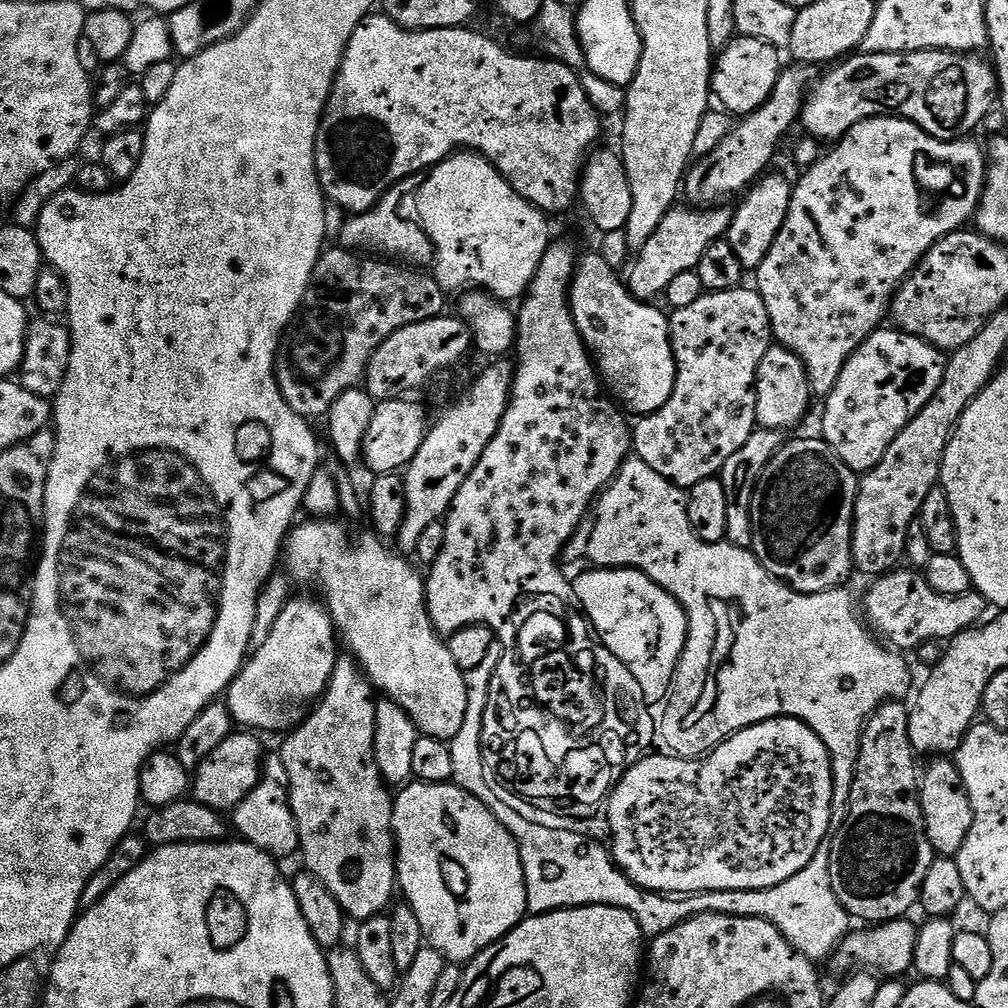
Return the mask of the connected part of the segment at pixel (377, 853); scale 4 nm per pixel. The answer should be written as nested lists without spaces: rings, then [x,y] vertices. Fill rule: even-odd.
[[[341,655],[333,668],[332,677],[327,683],[327,688],[323,691],[322,699],[315,705],[315,707],[317,706],[316,713],[300,729],[297,727],[295,730],[289,731],[283,737],[283,739],[285,738],[284,745],[278,749],[279,758],[286,766],[286,774],[288,775],[288,797],[292,803],[292,813],[296,819],[298,834],[300,835],[299,855],[301,857],[304,856],[303,867],[307,871],[314,873],[324,883],[326,890],[330,890],[330,894],[334,894],[334,898],[338,898],[345,917],[361,922],[370,919],[371,916],[381,915],[385,911],[384,907],[392,900],[392,891],[395,893],[398,888],[398,877],[396,875],[396,862],[398,857],[396,854],[396,841],[392,830],[392,805],[394,803],[394,796],[393,793],[390,794],[387,792],[389,789],[386,787],[384,777],[380,775],[378,762],[374,754],[377,703],[378,696],[373,689],[372,681],[364,675],[360,665],[356,663],[351,655]]]

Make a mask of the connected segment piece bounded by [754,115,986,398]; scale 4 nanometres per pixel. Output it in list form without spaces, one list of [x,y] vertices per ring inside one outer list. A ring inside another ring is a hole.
[[[872,116],[869,120],[859,120],[854,127],[843,136],[841,140],[835,141],[834,146],[828,153],[826,151],[814,161],[812,165],[805,167],[800,173],[800,181],[795,181],[792,197],[790,198],[790,210],[786,214],[786,222],[782,222],[782,230],[778,230],[778,238],[774,238],[774,246],[770,246],[770,254],[766,254],[766,258],[760,263],[759,268],[755,269],[754,276],[756,276],[756,284],[754,283],[755,291],[760,293],[762,302],[766,302],[766,314],[770,314],[770,326],[772,327],[772,335],[777,345],[789,348],[790,351],[796,355],[806,366],[806,374],[808,381],[812,387],[812,395],[816,398],[827,398],[834,390],[834,386],[838,382],[838,374],[842,374],[842,366],[846,366],[846,362],[858,350],[858,346],[862,342],[866,342],[866,338],[871,336],[873,332],[877,331],[885,323],[886,317],[889,315],[892,306],[892,297],[896,295],[897,288],[904,283],[904,279],[915,270],[917,264],[920,263],[921,258],[934,247],[939,240],[946,238],[952,232],[961,231],[965,227],[964,224],[973,219],[976,215],[976,210],[980,206],[980,196],[984,192],[984,177],[986,175],[986,152],[983,147],[980,148],[975,144],[975,139],[961,138],[958,140],[939,140],[930,134],[926,134],[917,124],[909,120],[903,120],[901,116]]]

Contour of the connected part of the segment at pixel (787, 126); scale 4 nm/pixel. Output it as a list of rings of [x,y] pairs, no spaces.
[[[793,63],[791,67],[785,67],[781,71],[777,85],[763,106],[752,115],[743,117],[731,129],[729,135],[722,139],[716,150],[699,157],[689,167],[682,185],[683,195],[688,195],[689,205],[701,210],[723,205],[728,202],[724,200],[730,199],[731,196],[739,197],[745,189],[769,171],[768,163],[775,158],[780,139],[791,130],[792,123],[795,125],[800,119],[800,111],[804,109],[804,98],[814,80],[811,67],[798,63]]]

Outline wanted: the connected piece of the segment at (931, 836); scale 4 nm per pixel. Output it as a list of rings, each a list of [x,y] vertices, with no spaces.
[[[936,758],[931,761],[928,769],[923,769],[919,781],[920,805],[924,815],[924,829],[933,853],[940,858],[954,858],[962,850],[966,838],[972,829],[974,814],[968,792],[962,782],[962,774],[951,759]]]

